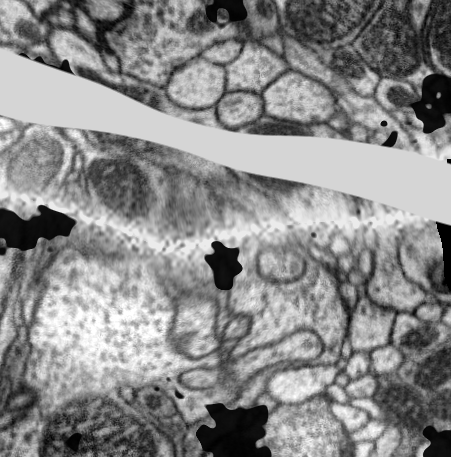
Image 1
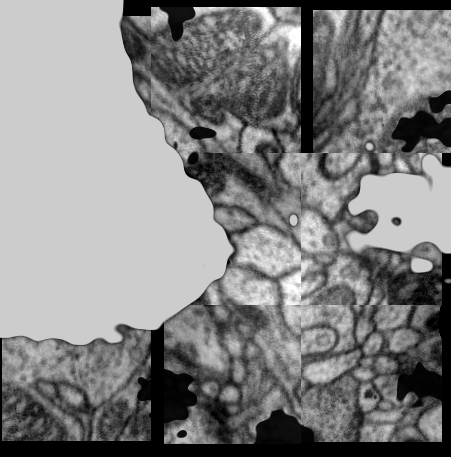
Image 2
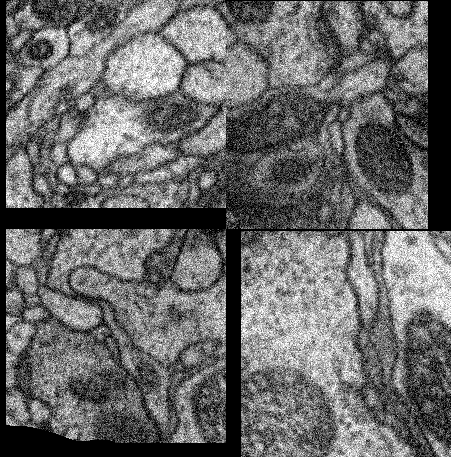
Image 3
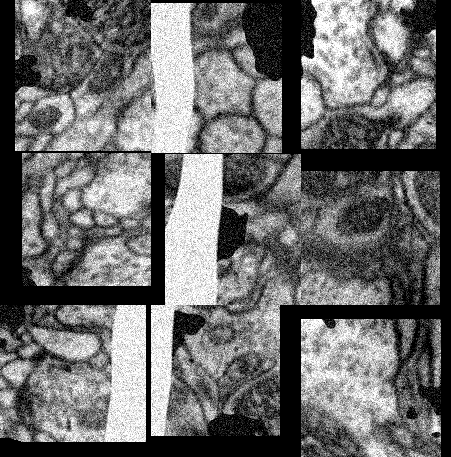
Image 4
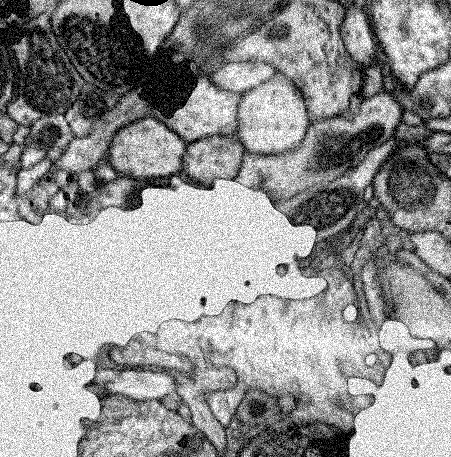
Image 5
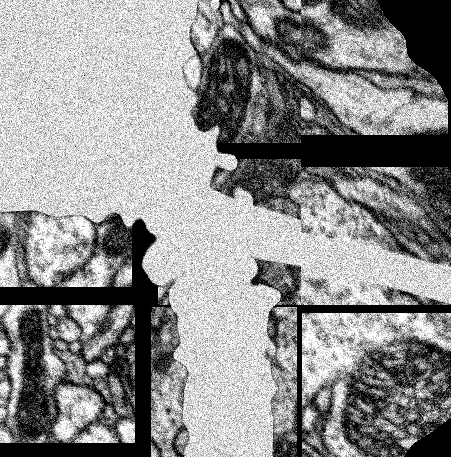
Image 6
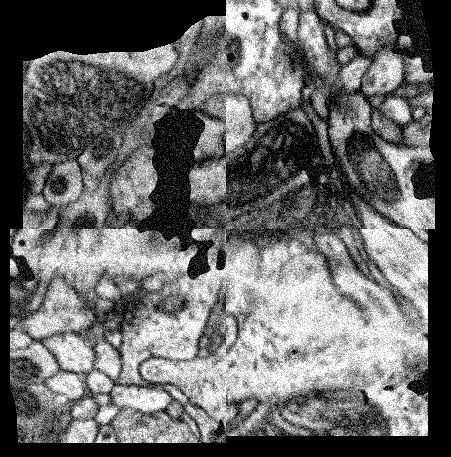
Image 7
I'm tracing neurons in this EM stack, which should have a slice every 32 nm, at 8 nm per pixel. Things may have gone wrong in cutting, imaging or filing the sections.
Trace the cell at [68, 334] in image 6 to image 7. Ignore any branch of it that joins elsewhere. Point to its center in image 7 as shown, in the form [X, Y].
[88, 236]

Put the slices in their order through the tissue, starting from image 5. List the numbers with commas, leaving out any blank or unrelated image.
5, 1, 4, 3, 2, 7, 6

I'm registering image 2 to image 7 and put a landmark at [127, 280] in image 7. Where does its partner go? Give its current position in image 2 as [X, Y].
[209, 385]

